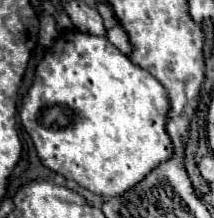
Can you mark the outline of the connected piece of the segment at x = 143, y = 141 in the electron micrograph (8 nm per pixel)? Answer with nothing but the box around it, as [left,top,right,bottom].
[19,30,173,196]

